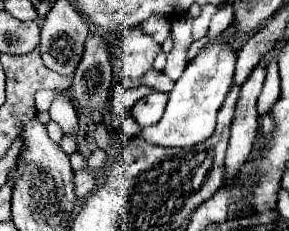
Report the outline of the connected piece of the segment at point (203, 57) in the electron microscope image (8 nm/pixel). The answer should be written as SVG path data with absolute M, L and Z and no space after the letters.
M223 39L209 41L197 53L197 57L187 65L181 79L169 93L169 103L163 119L157 125L145 127L141 131L143 139L159 147L191 147L209 139L215 131L217 111L223 99L227 97L227 91L233 85L235 55L237 55L237 41L223 41Z

